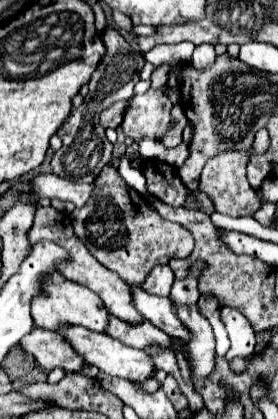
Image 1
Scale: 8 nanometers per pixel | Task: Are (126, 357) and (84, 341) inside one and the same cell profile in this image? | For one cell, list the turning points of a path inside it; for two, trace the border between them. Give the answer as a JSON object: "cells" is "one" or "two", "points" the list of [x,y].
{"cells":"one","points":[[105,348]]}

